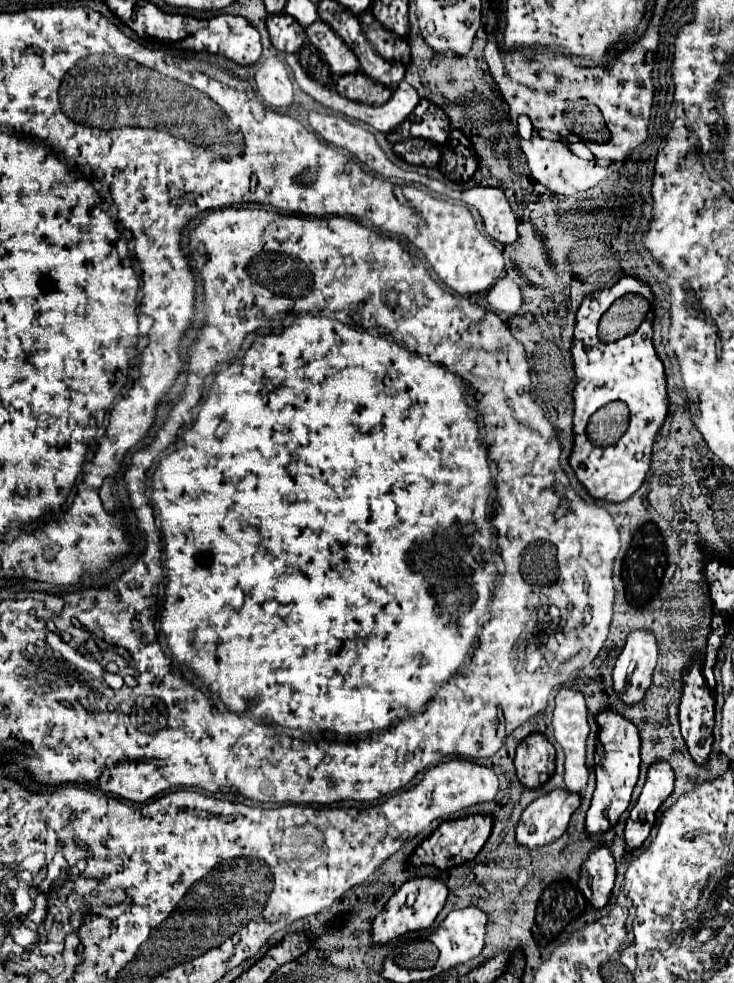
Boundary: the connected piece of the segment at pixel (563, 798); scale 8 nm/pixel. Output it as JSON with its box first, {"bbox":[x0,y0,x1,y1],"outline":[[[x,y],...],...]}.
{"bbox":[517,789,581,849],"outline":[[[555,789],[545,793],[545,797],[537,797],[521,815],[517,825],[517,843],[535,849],[557,841],[565,833],[579,803],[581,795],[569,795],[565,789]]]}

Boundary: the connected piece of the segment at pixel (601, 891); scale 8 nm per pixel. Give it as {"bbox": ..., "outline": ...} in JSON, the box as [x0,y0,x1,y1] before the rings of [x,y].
{"bbox":[579,845,615,909],"outline":[[[599,845],[581,867],[579,889],[595,909],[601,909],[607,905],[611,897],[613,883],[615,883],[615,857],[607,845]]]}

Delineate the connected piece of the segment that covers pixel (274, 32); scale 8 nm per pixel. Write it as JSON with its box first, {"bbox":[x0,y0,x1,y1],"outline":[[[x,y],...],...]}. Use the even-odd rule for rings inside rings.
{"bbox":[267,13,305,53],"outline":[[[285,13],[269,15],[267,29],[271,35],[273,47],[279,51],[295,53],[301,49],[301,45],[305,41],[305,29],[291,15],[285,15]]]}

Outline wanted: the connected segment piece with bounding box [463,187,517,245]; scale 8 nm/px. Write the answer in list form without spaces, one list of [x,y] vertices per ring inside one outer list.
[[[473,187],[463,191],[463,201],[473,205],[483,217],[487,233],[507,245],[517,239],[517,219],[505,193],[497,187]]]

